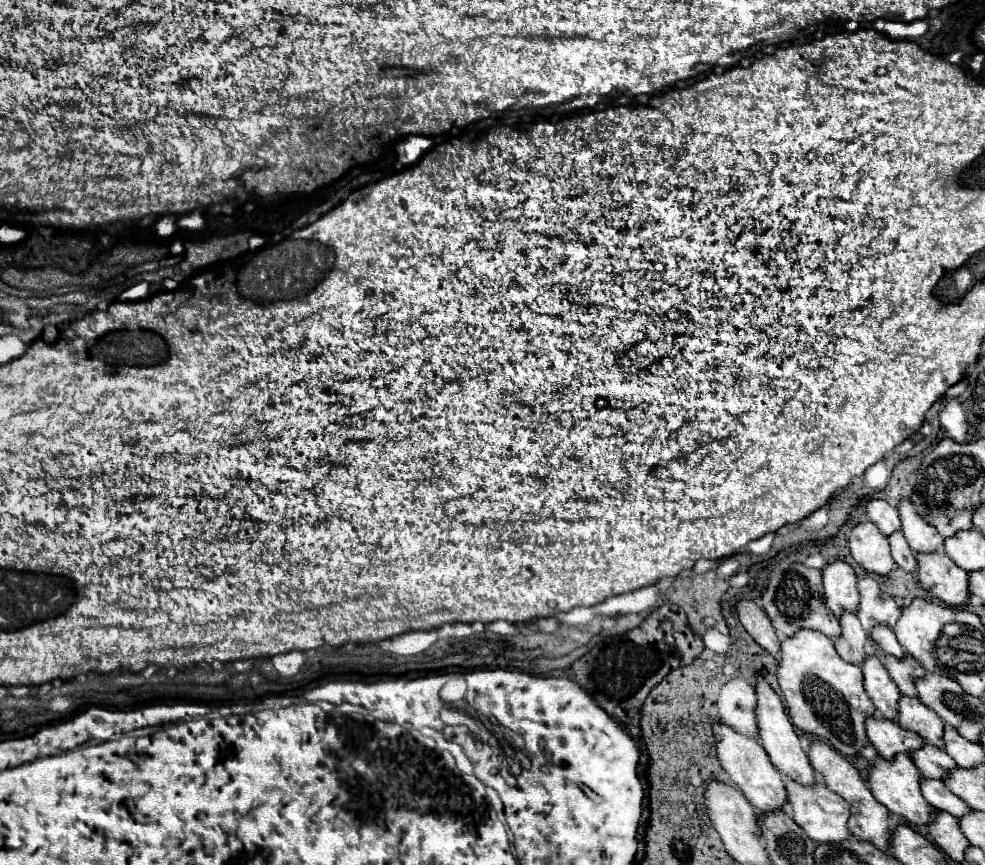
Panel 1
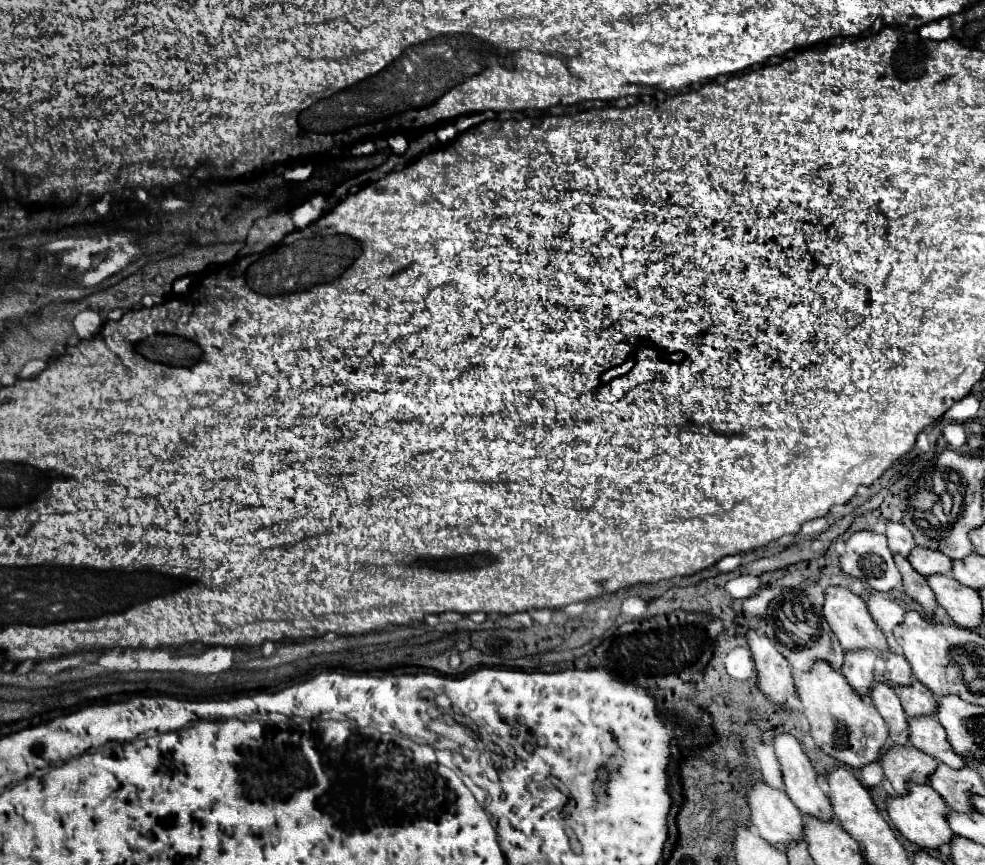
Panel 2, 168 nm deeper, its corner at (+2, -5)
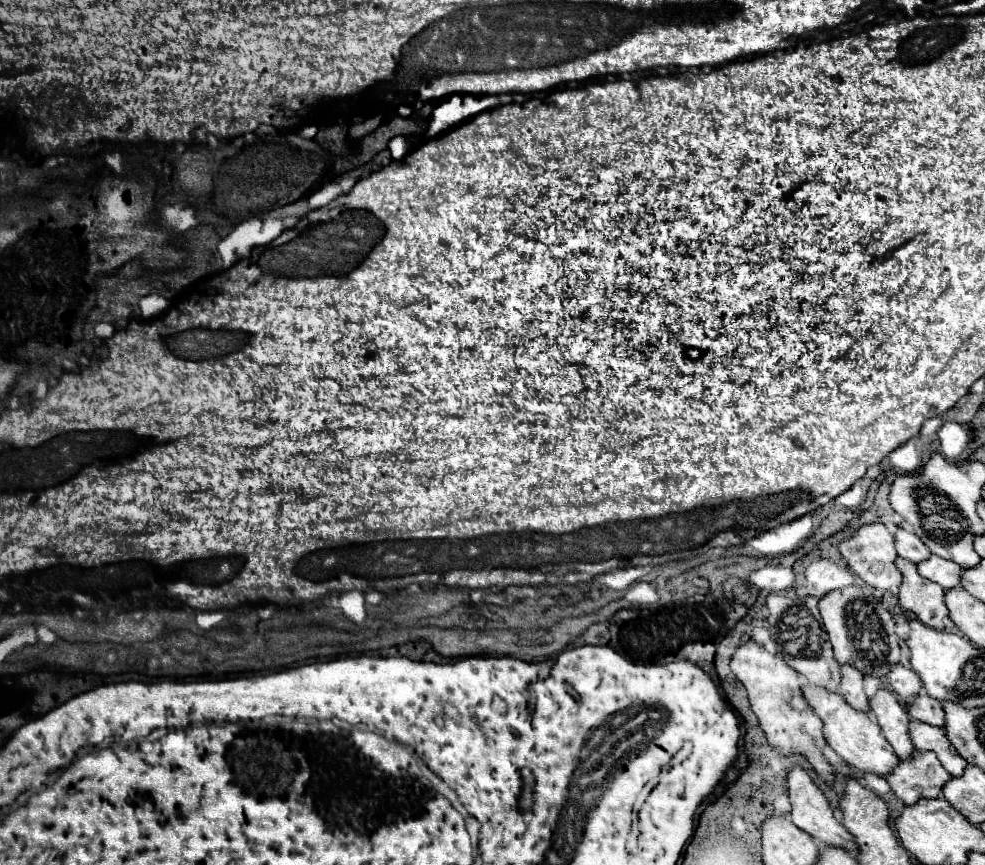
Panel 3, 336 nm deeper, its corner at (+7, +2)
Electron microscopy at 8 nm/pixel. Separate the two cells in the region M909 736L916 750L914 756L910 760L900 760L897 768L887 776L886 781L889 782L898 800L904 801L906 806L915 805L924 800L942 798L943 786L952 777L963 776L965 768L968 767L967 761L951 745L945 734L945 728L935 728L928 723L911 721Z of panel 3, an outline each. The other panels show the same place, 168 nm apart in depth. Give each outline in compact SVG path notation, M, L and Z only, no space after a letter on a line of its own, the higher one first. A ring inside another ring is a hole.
M911 721L909 736L916 752L933 752L952 777L963 776L968 763L947 739L945 728L935 728L928 723Z
M915 752L910 760L900 760L897 768L890 773L890 776L887 776L886 781L889 782L898 800L904 801L906 806L911 806L924 800L942 798L943 786L951 779L951 774L943 768L943 765L933 752Z

